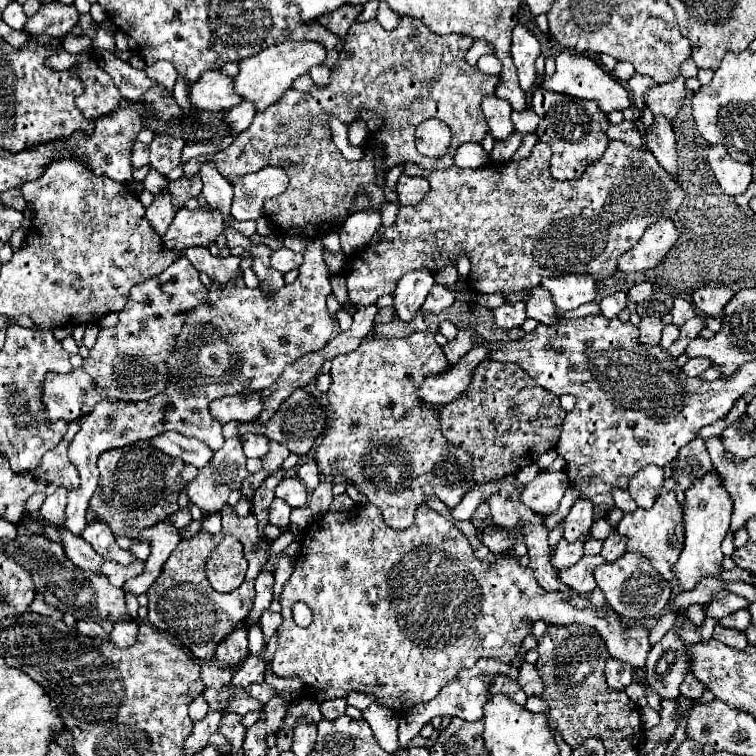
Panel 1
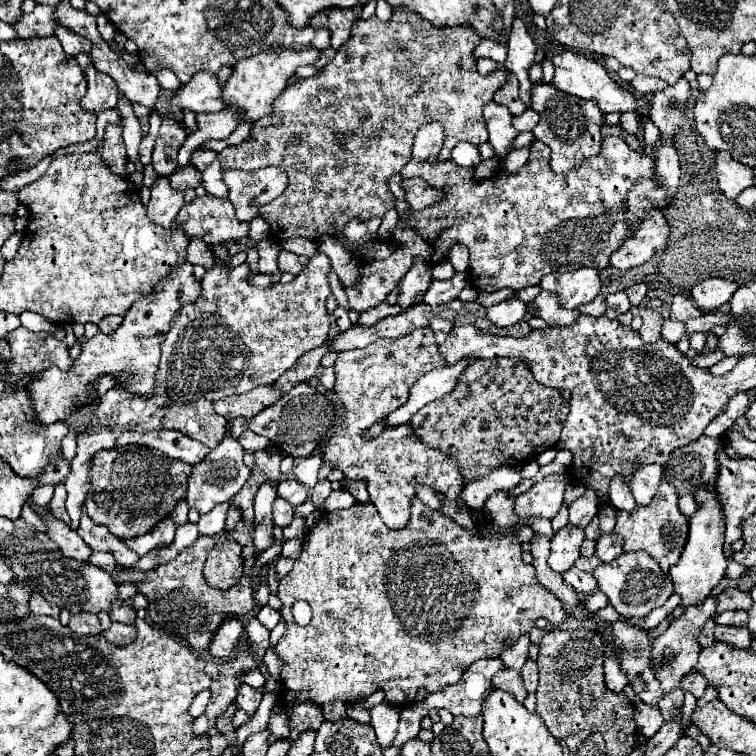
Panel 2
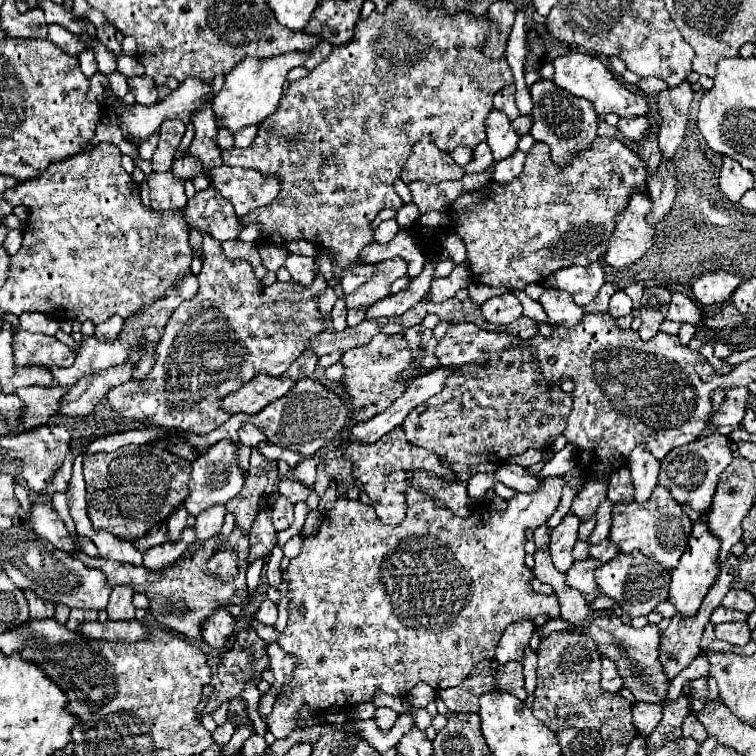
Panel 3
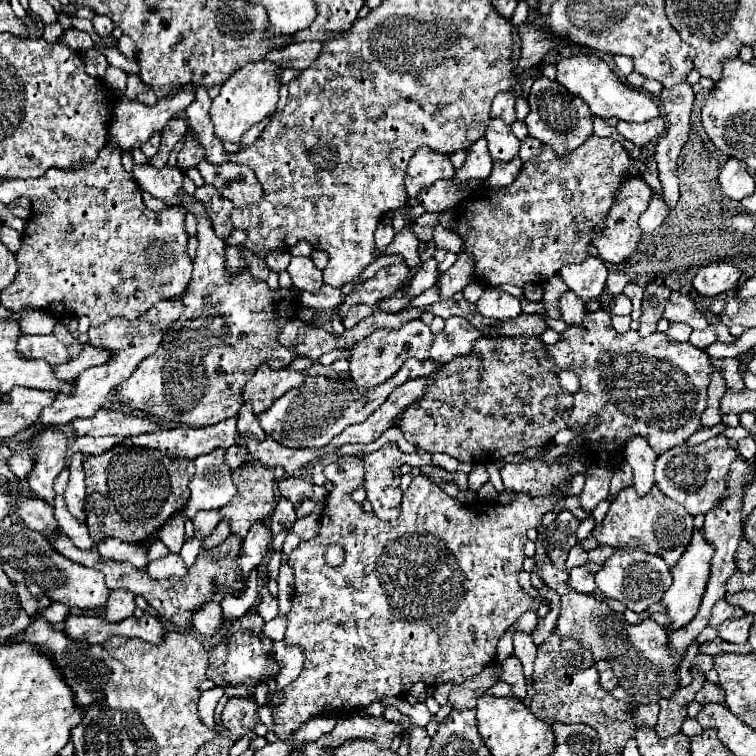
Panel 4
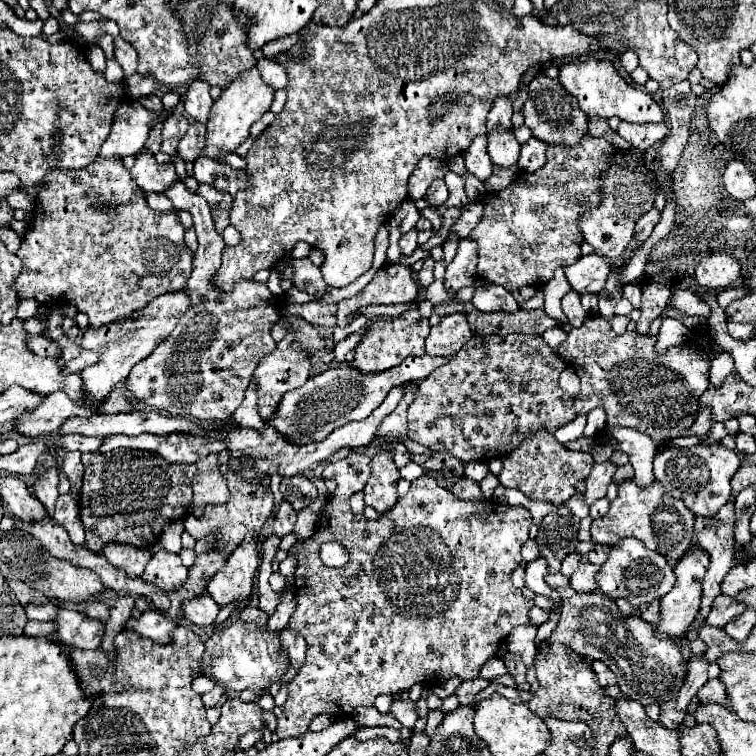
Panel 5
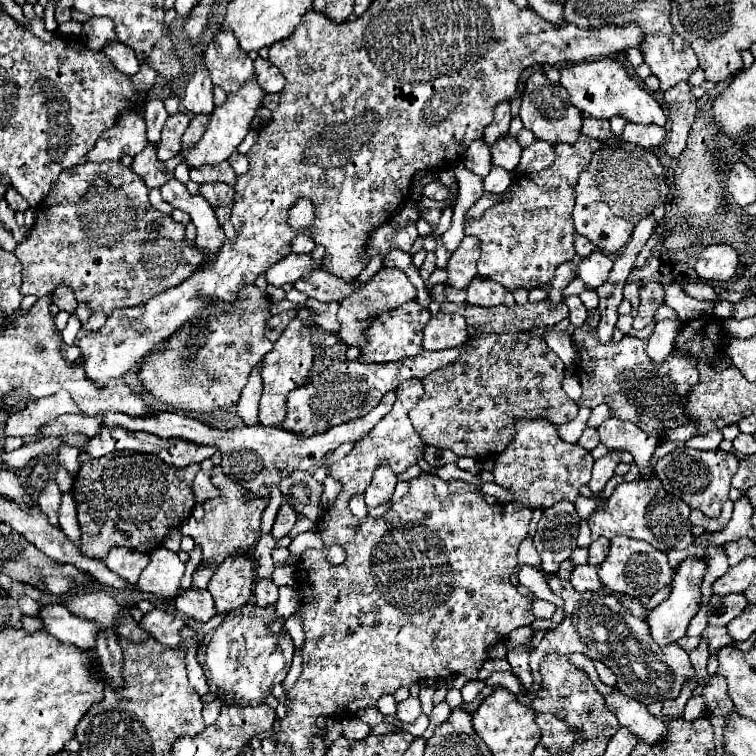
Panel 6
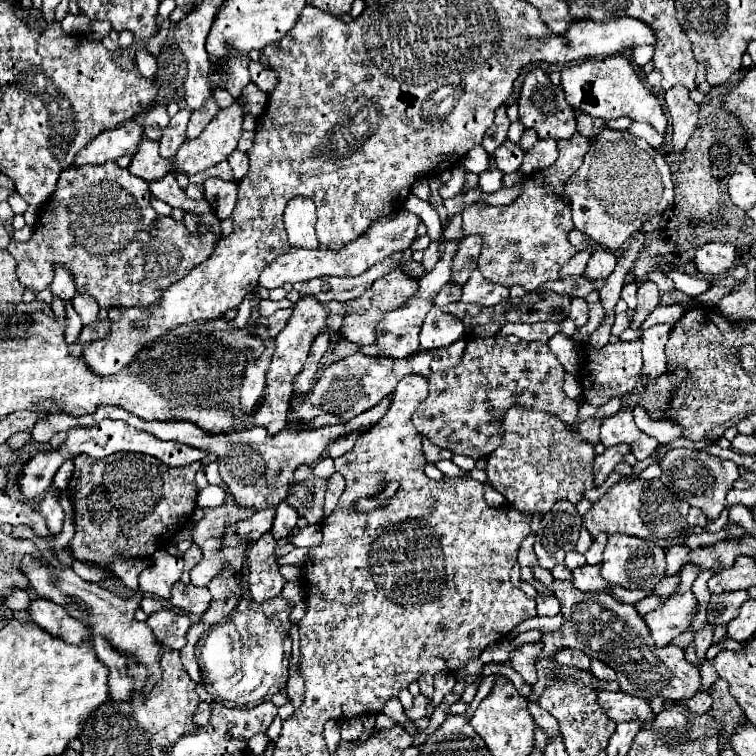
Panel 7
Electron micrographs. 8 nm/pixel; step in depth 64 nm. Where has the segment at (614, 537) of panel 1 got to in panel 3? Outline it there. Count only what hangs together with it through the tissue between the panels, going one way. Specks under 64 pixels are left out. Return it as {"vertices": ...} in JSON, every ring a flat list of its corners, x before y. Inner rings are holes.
{"vertices":[[604,540,604,542,596,544,596,546,590,546,590,558,600,560,600,562,608,562,608,560,612,560,618,552,620,552,620,550,618,550,612,542,608,542,608,540]]}

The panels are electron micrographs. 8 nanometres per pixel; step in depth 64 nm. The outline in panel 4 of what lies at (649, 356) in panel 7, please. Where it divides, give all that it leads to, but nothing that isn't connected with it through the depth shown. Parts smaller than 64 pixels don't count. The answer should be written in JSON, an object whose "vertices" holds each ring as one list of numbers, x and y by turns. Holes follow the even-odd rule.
{"vertices":[[672,322,664,334,668,336,670,342,688,342,690,332,692,332,692,328,688,324,676,324,676,322]]}

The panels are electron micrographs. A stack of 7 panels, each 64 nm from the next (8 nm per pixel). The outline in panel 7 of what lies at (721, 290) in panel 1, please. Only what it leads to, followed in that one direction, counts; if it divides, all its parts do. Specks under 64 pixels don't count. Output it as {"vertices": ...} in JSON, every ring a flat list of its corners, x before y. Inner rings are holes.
{"vertices":[[708,242,696,250,696,268,702,274,724,274,732,268,736,248,730,242]]}

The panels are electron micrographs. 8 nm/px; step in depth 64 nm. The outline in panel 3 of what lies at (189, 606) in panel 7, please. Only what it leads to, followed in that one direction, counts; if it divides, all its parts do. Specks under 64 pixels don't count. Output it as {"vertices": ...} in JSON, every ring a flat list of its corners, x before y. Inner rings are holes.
{"vertices":[[216,608,202,624,202,638,216,650,222,650,234,632,234,616,224,608]]}

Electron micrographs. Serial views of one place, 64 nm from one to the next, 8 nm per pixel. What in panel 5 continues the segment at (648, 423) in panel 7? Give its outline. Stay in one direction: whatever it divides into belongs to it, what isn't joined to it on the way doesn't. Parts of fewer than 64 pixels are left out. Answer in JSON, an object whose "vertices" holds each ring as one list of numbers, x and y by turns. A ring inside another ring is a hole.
{"vertices":[[704,408,700,410,700,414,696,416,694,424,690,426,690,430,686,430,682,436,704,436,712,426,712,416,710,416,710,410]]}

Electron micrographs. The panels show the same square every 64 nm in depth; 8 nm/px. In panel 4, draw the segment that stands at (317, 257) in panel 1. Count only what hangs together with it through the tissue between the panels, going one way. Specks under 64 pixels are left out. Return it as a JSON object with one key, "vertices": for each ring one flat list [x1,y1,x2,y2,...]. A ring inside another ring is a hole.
{"vertices":[[178,190,180,206,186,208,186,212,192,212,196,222,198,222,198,252,194,258,194,272,192,280,186,288,186,294,182,302,186,304,186,310,178,318,176,326,172,326,158,350,142,360,138,368,132,372,132,376,122,382,118,390,118,400,130,404,130,408,140,410,142,414,158,416,164,422,182,422,188,426,210,426,218,424,230,416,236,416,240,406,242,406,242,390,246,382,254,376,254,370,262,364,268,362,272,368,282,368,288,366,296,354,288,348,284,348,278,340,276,334,280,328,290,320,298,318,300,302,296,300,296,290,294,288,280,288,272,292,266,282,260,282,254,278,249,269,238,274,238,278,226,278,224,274,224,240,214,234,214,228,210,226,210,218,206,214,206,204,198,202,194,196,186,194,184,190]]}

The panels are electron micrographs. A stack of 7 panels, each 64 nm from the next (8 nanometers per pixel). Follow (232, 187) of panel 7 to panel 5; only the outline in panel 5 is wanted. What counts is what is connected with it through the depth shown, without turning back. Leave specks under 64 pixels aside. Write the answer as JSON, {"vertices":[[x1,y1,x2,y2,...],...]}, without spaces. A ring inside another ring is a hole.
{"vertices":[[200,184,200,188,196,190,200,196,206,198,206,202,210,204,212,208,212,214,214,214,214,222,216,222,216,230,222,232,230,220,228,220,228,212,232,208,232,196,228,192,222,192,222,190,216,190,214,186,210,184]]}

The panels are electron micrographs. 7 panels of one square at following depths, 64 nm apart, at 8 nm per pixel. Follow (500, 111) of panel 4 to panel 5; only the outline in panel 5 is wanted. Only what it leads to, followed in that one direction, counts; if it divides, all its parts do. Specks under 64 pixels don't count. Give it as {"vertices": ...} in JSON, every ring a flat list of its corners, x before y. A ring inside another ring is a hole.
{"vertices":[[498,98,488,114,488,132,494,132,496,128,504,128,504,130,512,130,512,100,510,98]]}

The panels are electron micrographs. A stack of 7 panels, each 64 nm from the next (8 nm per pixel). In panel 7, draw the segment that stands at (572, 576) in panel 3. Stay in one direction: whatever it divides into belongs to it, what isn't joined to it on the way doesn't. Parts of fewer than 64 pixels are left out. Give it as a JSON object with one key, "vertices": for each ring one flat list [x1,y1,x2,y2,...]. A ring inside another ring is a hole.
{"vertices":[[584,564,574,568,574,586,582,592,598,592,610,588,610,584,600,574,600,564]]}

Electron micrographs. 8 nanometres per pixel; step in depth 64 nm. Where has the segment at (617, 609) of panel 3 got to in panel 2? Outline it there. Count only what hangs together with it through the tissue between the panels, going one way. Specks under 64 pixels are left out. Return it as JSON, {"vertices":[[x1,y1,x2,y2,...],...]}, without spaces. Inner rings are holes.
{"vertices":[[600,590,594,592,594,594,586,600,586,608,590,608,590,612,598,612,598,610,602,610,602,608,608,606,608,604,610,604,610,602,608,602,606,594,602,594]]}

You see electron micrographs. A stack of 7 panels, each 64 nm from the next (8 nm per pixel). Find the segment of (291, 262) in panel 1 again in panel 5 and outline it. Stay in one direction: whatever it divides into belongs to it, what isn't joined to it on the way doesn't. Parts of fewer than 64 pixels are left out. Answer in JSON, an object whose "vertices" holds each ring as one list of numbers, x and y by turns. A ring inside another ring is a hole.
{"vertices":[[310,258,294,260,294,286,302,292,308,292,314,298,322,298,328,290,328,284,324,282,324,276,318,266,310,262]]}

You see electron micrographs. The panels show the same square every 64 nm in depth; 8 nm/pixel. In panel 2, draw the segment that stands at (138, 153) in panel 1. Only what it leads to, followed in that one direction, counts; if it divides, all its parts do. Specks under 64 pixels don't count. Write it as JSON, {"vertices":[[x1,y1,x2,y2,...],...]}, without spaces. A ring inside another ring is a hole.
{"vertices":[[150,130,150,132,142,138,142,144,140,144,140,162,142,162,142,164,150,164,156,136,158,136,158,130]]}

